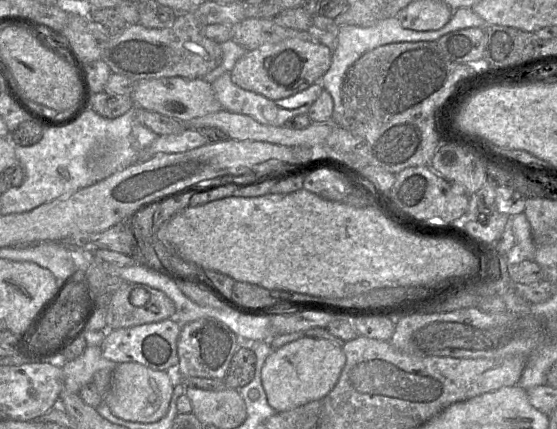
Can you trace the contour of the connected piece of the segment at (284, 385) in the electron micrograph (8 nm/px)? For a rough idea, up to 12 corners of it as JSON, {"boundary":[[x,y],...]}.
{"boundary":[[303,336],[273,349],[261,372],[283,412],[322,400],[343,348]]}

